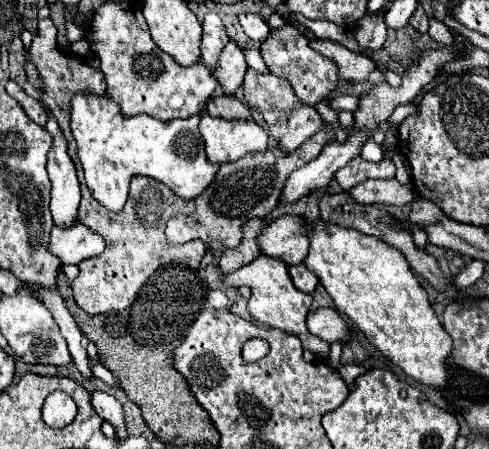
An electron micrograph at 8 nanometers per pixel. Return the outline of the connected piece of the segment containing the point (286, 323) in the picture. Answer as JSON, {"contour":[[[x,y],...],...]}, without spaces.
{"contour":[[[259,256],[257,260],[253,260],[251,264],[245,264],[237,272],[227,274],[223,278],[223,282],[229,286],[251,286],[253,294],[249,298],[249,312],[257,322],[263,322],[265,326],[279,328],[287,334],[297,336],[301,340],[303,348],[311,350],[315,354],[315,358],[329,356],[329,346],[323,340],[317,340],[317,336],[313,336],[305,326],[305,318],[311,308],[311,294],[305,294],[293,286],[293,282],[289,280],[289,274],[287,274],[287,264],[283,260],[271,258],[271,256]]]}

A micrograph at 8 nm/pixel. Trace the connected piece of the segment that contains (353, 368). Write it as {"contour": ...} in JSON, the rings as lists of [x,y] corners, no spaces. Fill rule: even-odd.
{"contour":[[[343,364],[343,366],[339,368],[339,374],[341,374],[341,378],[345,380],[345,384],[353,384],[353,380],[355,380],[357,376],[361,376],[363,372],[365,372],[365,368],[359,366],[359,364]]]}

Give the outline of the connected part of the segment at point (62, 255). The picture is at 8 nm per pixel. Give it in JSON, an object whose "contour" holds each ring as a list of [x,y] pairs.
{"contour":[[[79,222],[73,224],[73,228],[53,226],[51,230],[49,252],[57,256],[63,264],[79,264],[89,256],[101,254],[103,248],[103,238]]]}

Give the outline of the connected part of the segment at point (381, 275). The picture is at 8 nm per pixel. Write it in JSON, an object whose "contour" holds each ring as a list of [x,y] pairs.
{"contour":[[[319,220],[317,226],[309,224],[309,234],[311,248],[305,266],[317,274],[331,294],[337,312],[365,332],[367,340],[391,358],[393,364],[403,368],[407,376],[437,390],[445,388],[451,338],[441,326],[427,292],[411,272],[405,256],[383,240],[323,220]]]}

